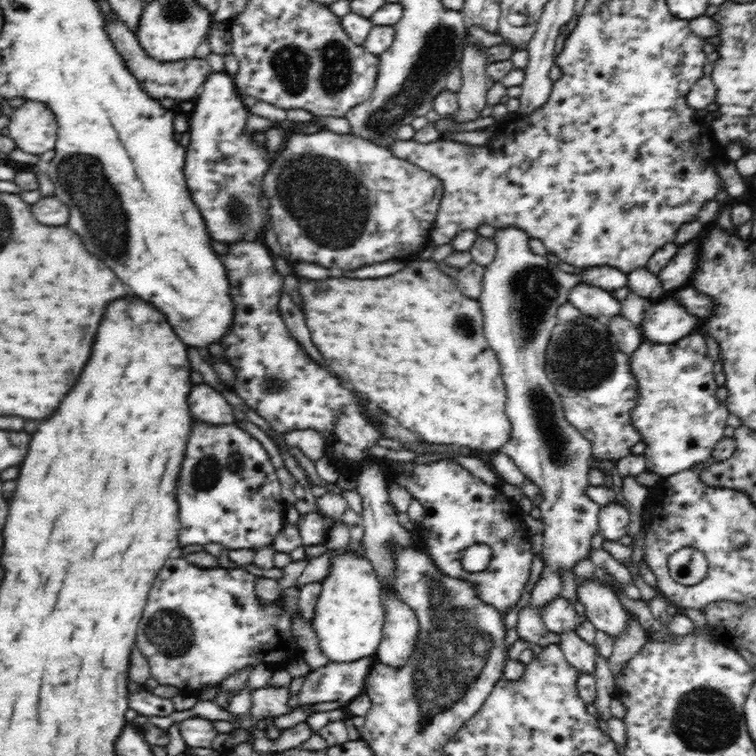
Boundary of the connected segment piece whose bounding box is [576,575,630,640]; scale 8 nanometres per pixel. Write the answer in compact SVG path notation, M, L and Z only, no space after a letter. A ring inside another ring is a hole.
M600 576L576 585L577 600L585 608L586 618L596 629L615 638L629 625L629 612L622 606L617 594L602 583Z

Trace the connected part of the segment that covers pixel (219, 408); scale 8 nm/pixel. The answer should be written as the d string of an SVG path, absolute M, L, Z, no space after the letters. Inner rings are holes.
M196 384L190 390L190 410L196 420L211 425L225 425L234 423L234 407L230 405L222 394L206 384Z

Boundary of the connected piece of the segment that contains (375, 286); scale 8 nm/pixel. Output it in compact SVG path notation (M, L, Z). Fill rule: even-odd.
M420 260L420 262L410 262L406 270L396 272L394 276L388 278L376 278L376 280L356 280L356 278L328 278L328 280L300 280L300 294L302 294L302 312L306 316L308 330L312 334L314 346L320 350L324 364L334 368L336 374L344 374L344 382L350 382L352 386L358 386L358 392L368 394L374 404L378 404L379 410L388 413L403 431L411 432L414 438L430 444L457 444L466 446L468 449L479 450L482 453L491 455L500 452L502 446L510 440L512 430L511 422L506 414L507 392L503 379L501 378L501 368L498 357L483 331L483 313L481 312L478 300L468 298L458 288L458 283L454 278L445 274L436 261Z

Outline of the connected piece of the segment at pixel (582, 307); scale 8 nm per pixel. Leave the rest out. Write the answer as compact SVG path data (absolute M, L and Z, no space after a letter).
M578 284L570 290L568 301L574 305L584 316L606 320L606 316L612 319L620 316L620 302L610 296L610 292L588 286L588 284Z

